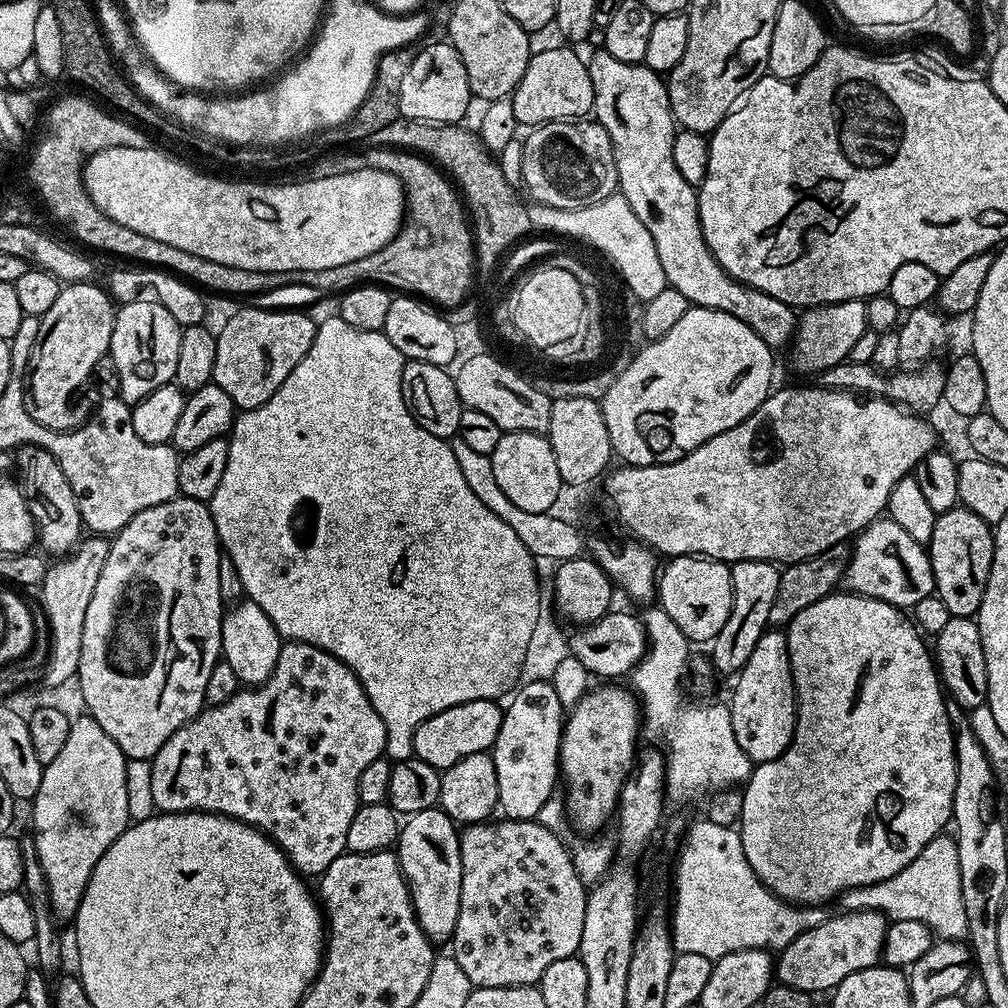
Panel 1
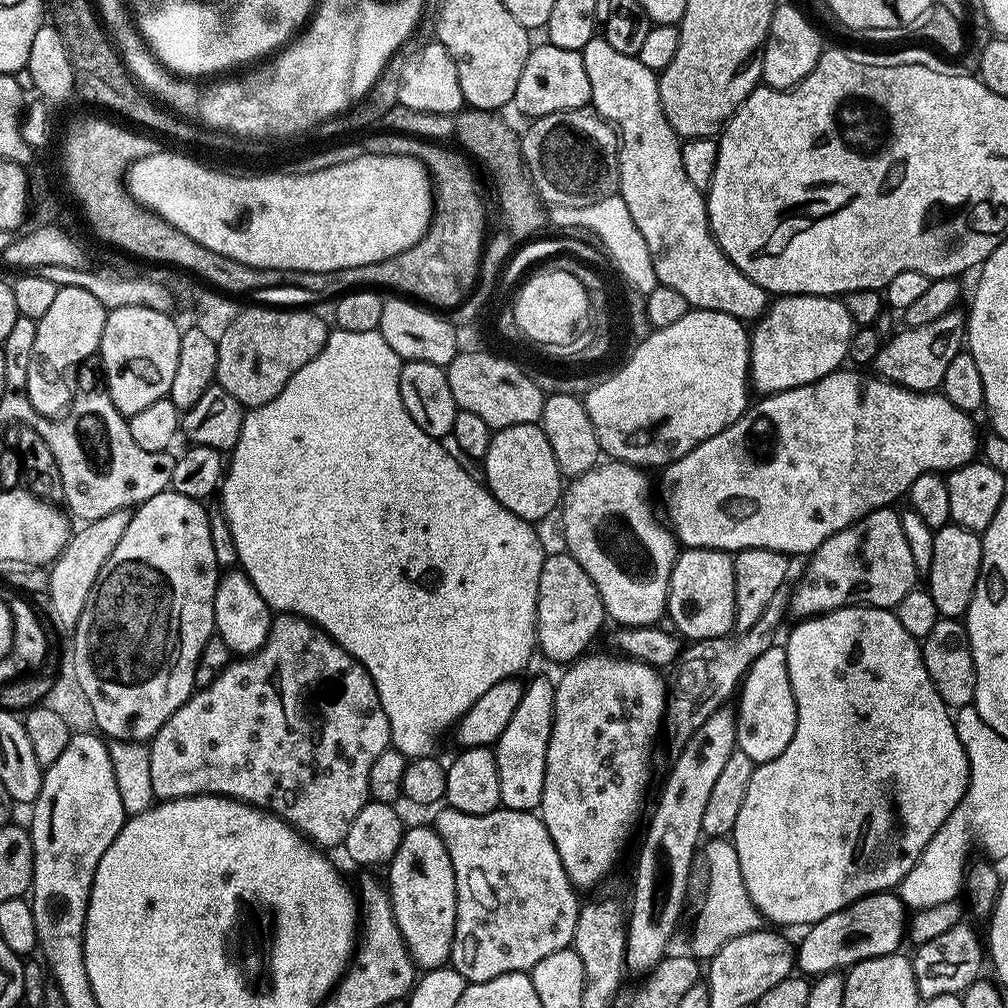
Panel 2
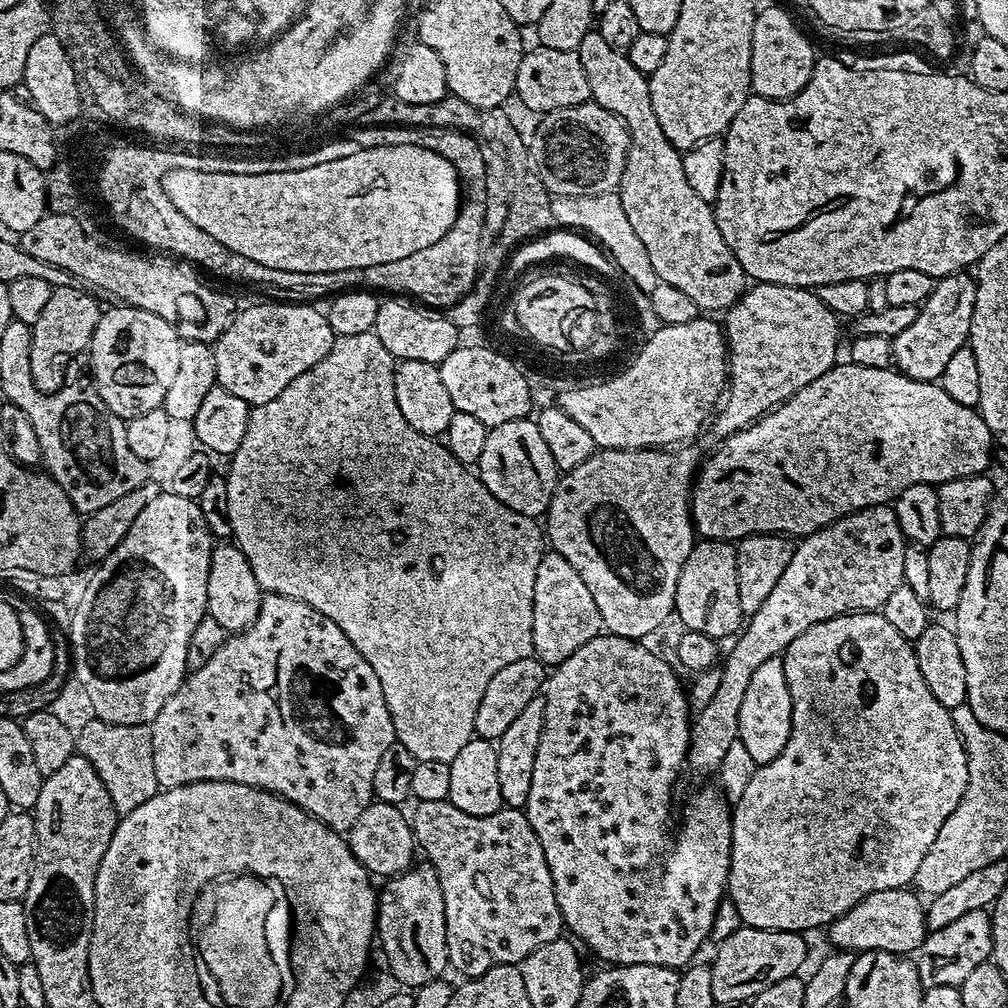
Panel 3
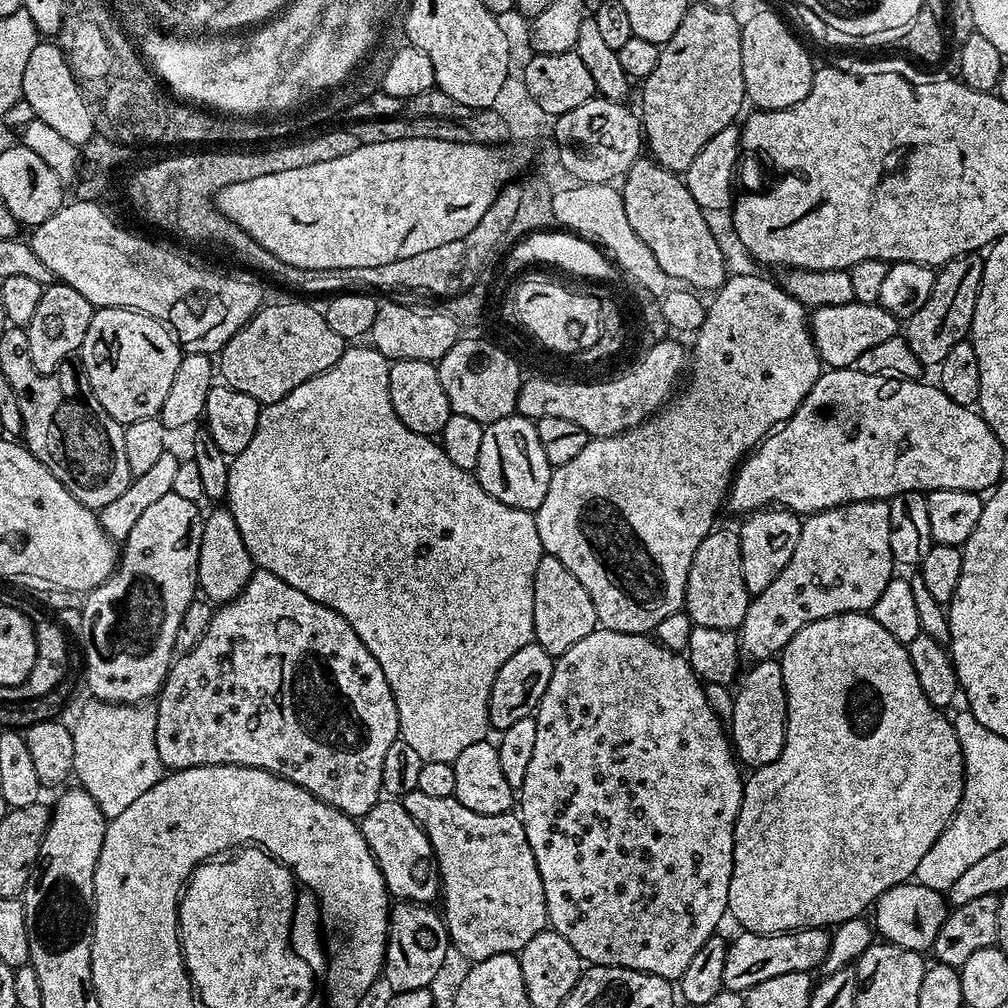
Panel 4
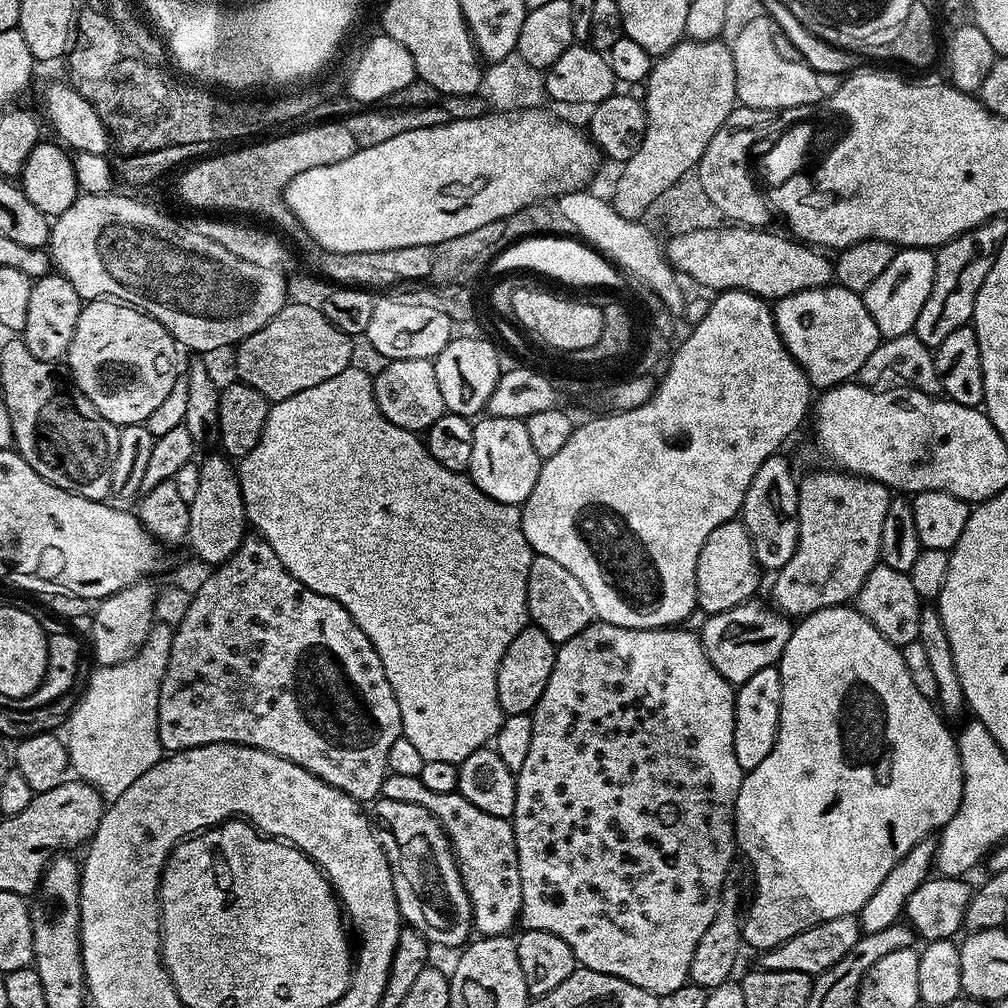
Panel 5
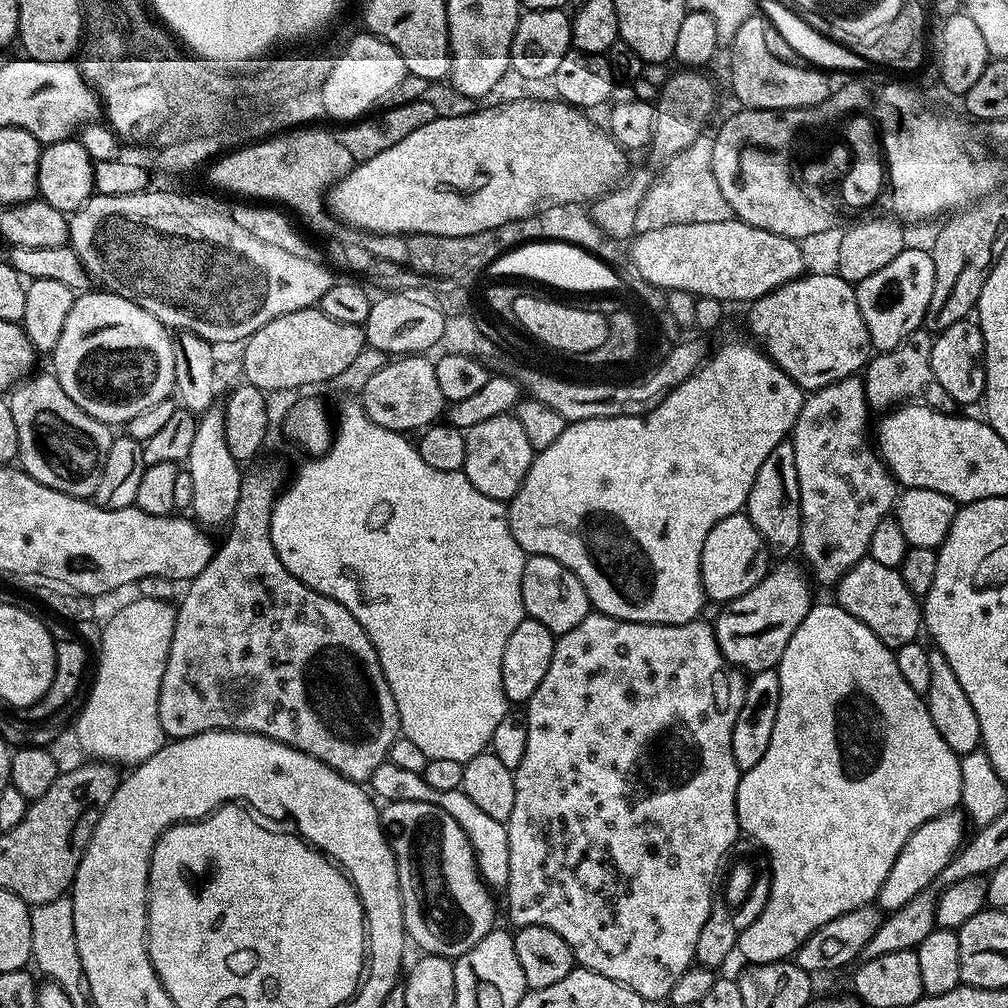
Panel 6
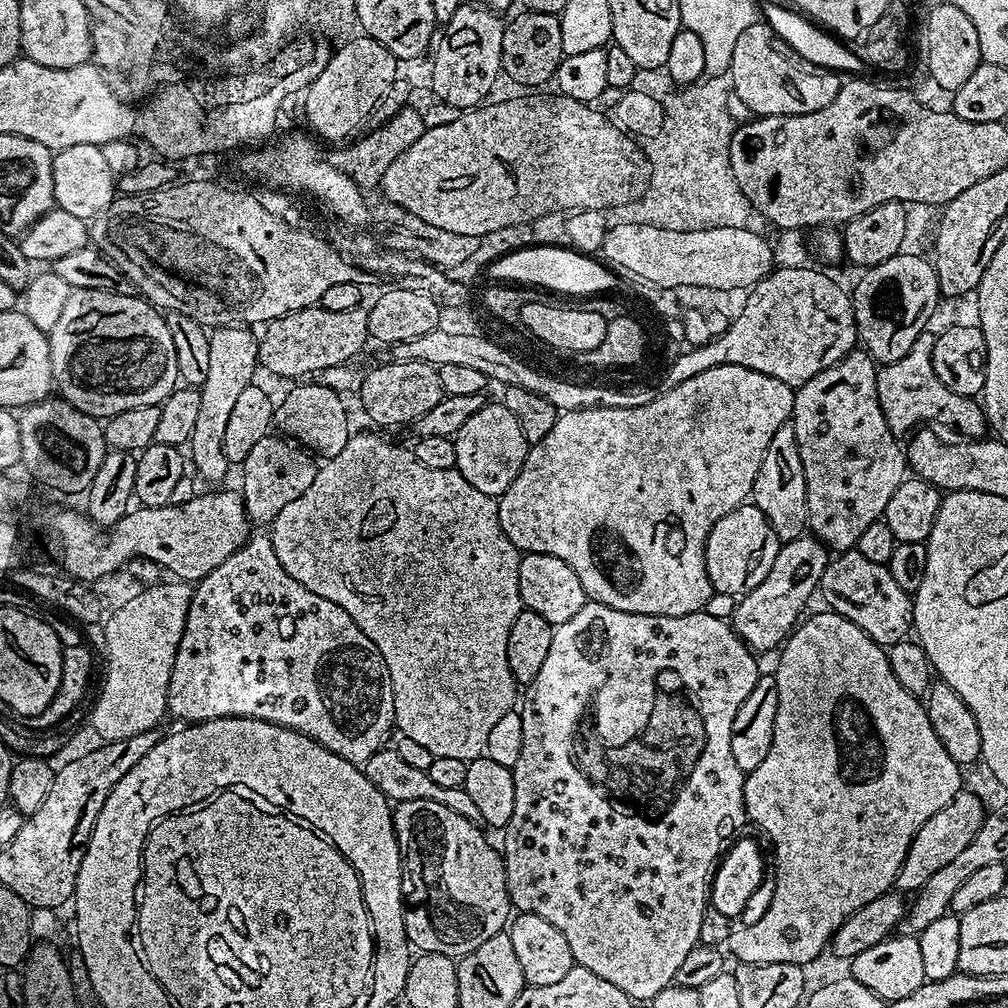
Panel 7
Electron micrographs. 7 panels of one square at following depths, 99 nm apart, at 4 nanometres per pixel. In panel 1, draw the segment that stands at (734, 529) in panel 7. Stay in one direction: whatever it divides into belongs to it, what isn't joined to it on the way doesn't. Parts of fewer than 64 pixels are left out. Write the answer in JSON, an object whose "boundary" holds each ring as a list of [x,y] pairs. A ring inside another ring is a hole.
{"boundary":[[[674,556],[667,561],[668,565],[663,565],[662,571],[658,576],[658,604],[659,607],[666,610],[666,614],[670,614],[670,618],[674,618],[674,626],[678,626],[678,630],[682,630],[682,634],[689,642],[696,640],[704,640],[710,642],[718,634],[718,630],[722,630],[722,626],[726,626],[726,618],[730,618],[730,610],[732,609],[732,569],[723,560],[709,560],[707,556]]]}

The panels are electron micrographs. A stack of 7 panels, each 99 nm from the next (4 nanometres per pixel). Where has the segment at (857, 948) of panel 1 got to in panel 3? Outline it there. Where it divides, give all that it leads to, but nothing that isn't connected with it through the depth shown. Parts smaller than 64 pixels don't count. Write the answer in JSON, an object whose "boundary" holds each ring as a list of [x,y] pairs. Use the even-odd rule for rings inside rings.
{"boundary":[[[911,887],[894,890],[878,890],[862,902],[858,902],[846,914],[827,925],[826,933],[832,939],[831,947],[853,954],[861,952],[915,953],[930,929],[926,915],[926,904]]]}

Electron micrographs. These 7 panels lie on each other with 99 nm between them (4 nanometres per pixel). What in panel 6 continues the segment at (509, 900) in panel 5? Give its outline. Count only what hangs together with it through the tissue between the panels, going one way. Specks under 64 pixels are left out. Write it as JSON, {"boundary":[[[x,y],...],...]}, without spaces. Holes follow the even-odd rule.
{"boundary":[[[386,762],[382,766],[378,766],[378,770],[374,770],[370,781],[370,792],[373,797],[384,802],[390,800],[394,802],[430,802],[434,806],[446,810],[446,814],[450,814],[450,818],[454,818],[454,822],[458,822],[458,826],[462,826],[472,847],[472,853],[476,855],[476,871],[480,873],[481,880],[488,885],[489,889],[507,889],[510,878],[508,825],[498,818],[490,818],[490,814],[485,814],[479,806],[474,806],[474,802],[470,802],[470,798],[464,791],[434,790],[434,786],[426,783],[421,773],[414,770],[402,770],[402,766],[394,766],[392,763]]]}

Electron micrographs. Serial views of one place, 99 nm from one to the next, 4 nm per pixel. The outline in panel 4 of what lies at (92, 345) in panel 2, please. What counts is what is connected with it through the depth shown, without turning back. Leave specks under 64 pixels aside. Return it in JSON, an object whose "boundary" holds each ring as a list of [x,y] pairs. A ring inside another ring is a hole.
{"boundary":[[[55,283],[47,285],[42,294],[42,302],[38,302],[38,311],[30,318],[28,341],[30,342],[30,362],[34,362],[34,370],[54,372],[65,363],[67,356],[75,357],[79,353],[82,342],[86,338],[86,330],[92,321],[94,309],[78,290],[69,284]]]}

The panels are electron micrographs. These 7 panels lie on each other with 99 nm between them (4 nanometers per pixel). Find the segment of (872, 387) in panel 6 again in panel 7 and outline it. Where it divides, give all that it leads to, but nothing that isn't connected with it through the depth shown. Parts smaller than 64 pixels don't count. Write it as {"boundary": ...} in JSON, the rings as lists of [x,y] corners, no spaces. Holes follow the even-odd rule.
{"boundary":[[[925,330],[918,334],[914,346],[898,362],[879,365],[876,374],[878,402],[882,406],[882,414],[897,438],[904,438],[921,426],[936,426],[940,416],[948,424],[956,424],[959,435],[964,438],[980,438],[986,432],[984,409],[975,399],[954,394],[954,390],[946,390],[942,382],[938,382],[938,374],[934,374],[932,351],[937,333]]]}

